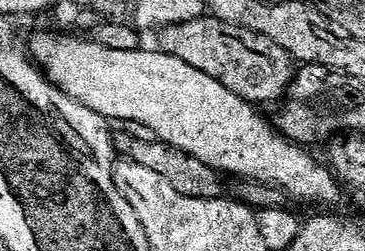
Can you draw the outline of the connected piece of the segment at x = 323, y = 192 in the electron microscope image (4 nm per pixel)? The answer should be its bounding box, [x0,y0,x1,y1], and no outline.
[29,34,339,202]

